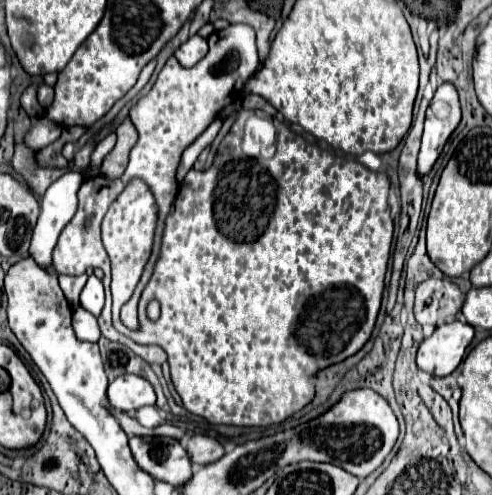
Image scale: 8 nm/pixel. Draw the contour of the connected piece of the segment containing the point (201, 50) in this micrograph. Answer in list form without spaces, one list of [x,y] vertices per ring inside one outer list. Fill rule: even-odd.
[[[192,35],[186,43],[182,43],[176,49],[174,57],[180,61],[182,67],[194,67],[206,53],[208,53],[206,39],[202,39],[200,35]]]

